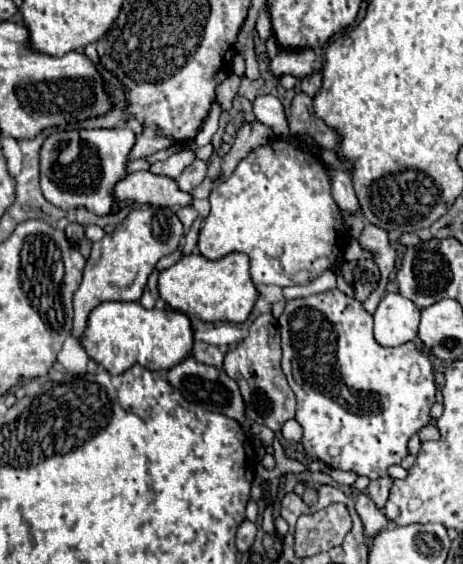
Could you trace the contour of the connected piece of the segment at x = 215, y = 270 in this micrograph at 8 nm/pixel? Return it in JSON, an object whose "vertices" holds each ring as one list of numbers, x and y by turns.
{"vertices":[[201,253,185,255,175,265,161,271,159,295,173,309,195,315,207,323,243,323,259,297,249,277,249,257,245,253,229,253,217,261,211,261]]}

